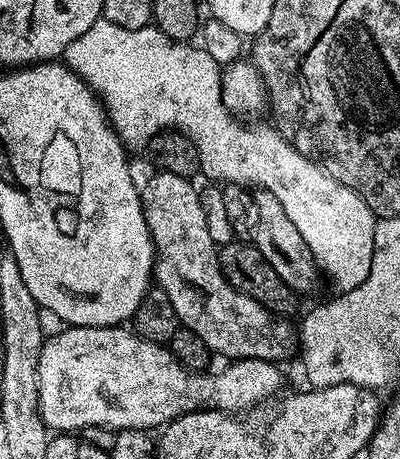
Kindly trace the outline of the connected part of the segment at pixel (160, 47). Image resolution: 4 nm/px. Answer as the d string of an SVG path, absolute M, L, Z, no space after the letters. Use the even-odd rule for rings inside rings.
M102 18L93 23L91 30L79 34L79 38L67 46L63 63L96 92L109 123L126 149L144 149L151 137L158 136L160 132L184 132L191 142L195 142L201 159L201 172L213 179L210 181L242 186L253 184L254 189L271 190L271 194L275 194L275 198L279 198L283 205L283 214L287 214L287 218L295 222L299 234L303 234L303 242L307 242L313 251L318 265L330 272L329 280L337 287L336 291L347 293L355 290L367 278L373 257L375 217L367 202L363 202L358 192L343 186L343 182L335 182L335 178L331 178L331 174L320 168L315 160L296 152L276 127L244 128L237 121L240 119L221 100L222 65L217 64L204 48L189 47L193 46L167 38L167 34L163 34L156 26L123 30L123 26L115 26L115 22L107 22Z

